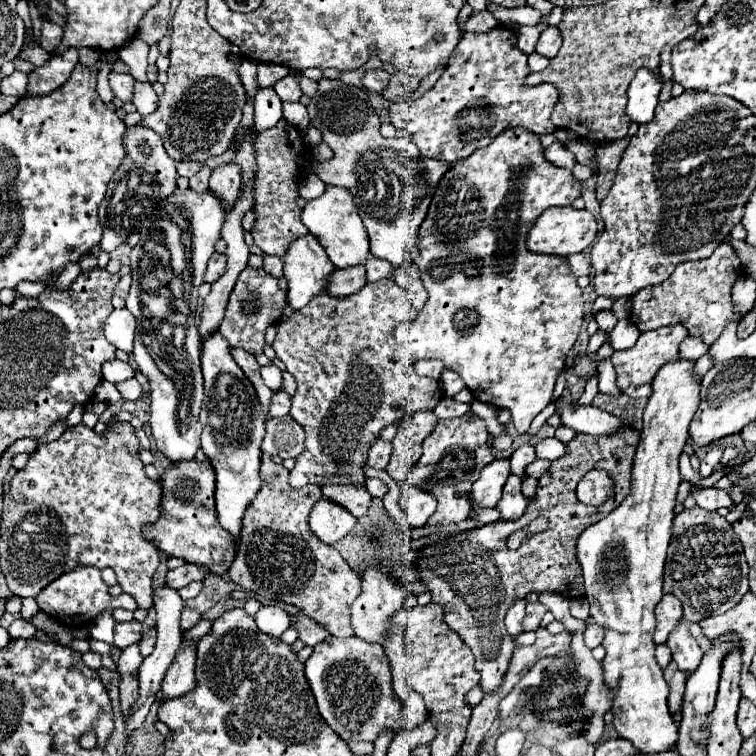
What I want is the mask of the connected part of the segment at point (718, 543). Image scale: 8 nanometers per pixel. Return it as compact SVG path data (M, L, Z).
M701 507L685 509L675 515L665 563L663 593L677 595L687 621L701 621L709 615L733 609L749 591L747 573L749 565L743 559L743 547L725 517Z

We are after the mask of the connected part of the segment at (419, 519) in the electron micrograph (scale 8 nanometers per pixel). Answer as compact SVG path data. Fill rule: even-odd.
M401 485L401 499L399 499L403 511L407 513L407 527L419 529L423 527L429 517L435 513L437 501L431 493L421 491L413 485Z

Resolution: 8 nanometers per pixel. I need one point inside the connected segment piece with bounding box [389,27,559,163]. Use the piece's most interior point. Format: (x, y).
(481, 93)

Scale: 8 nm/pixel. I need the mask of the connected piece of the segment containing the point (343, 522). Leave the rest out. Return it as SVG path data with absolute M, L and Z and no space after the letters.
M321 499L311 511L309 527L319 537L319 541L327 545L335 545L355 527L355 521L357 519L347 509L327 499Z

